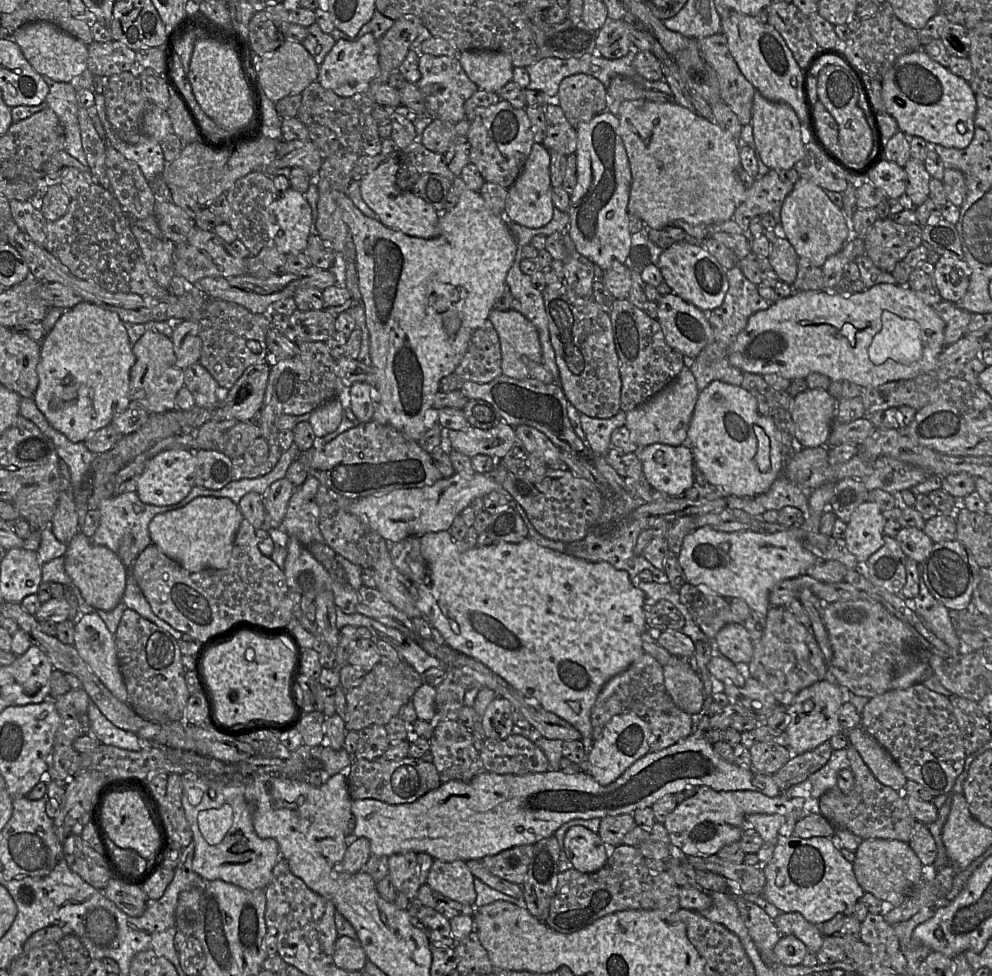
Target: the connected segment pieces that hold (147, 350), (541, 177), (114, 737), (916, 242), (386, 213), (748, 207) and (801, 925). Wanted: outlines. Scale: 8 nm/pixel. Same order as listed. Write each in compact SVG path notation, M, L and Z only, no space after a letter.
M147 329L133 345L135 364L130 371L130 399L142 405L150 413L163 413L177 409L176 396L184 386L184 371L176 366L176 356L171 338Z
M534 143L520 174L508 189L504 210L507 220L528 228L540 228L551 221L555 206L551 198L549 166L550 152L542 143Z
M89 698L88 719L90 733L101 743L121 749L140 751L145 742L137 734L120 729L110 722L100 711L97 705Z
M889 217L877 219L864 236L865 255L880 269L891 273L897 263L923 243L920 224L900 224Z
M399 151L386 157L384 162L359 181L361 196L376 214L378 220L386 227L408 236L424 239L435 238L439 235L438 221L441 213L420 197L415 196L412 191L404 191L397 187L396 174L400 164Z
M770 169L763 176L757 176L752 186L746 190L745 199L735 210L732 220L744 231L749 231L749 224L753 217L769 213L777 222L773 229L776 236L785 238L780 212L794 184L795 182L781 180L774 169Z
M781 912L773 923L782 936L793 935L805 944L812 953L821 948L824 936L817 925L807 921L799 912Z

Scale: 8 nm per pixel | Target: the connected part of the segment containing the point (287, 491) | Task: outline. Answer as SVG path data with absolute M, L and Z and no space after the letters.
M286 478L273 482L261 495L265 511L272 521L272 528L277 528L283 521L289 501L296 487Z

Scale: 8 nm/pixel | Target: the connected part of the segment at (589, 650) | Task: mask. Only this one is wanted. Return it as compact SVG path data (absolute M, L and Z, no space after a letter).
M449 531L425 533L419 536L419 540L421 555L426 562L429 574L429 583L415 584L416 585L415 605L421 612L422 618L425 618L429 622L429 624L442 636L444 642L449 647L480 661L481 663L486 665L491 671L493 671L495 674L497 674L498 676L503 678L506 682L508 682L510 685L512 685L515 689L519 690L521 693L530 698L536 699L545 710L556 714L557 716L561 717L562 719L572 724L581 733L581 741L583 742L584 746L588 750L590 750L594 742L593 727L591 724L591 709L595 703L595 700L600 690L611 677L627 668L643 652L641 645L641 634L647 629L647 626L645 624L645 613L643 610L643 593L632 585L627 572L624 570L616 569L608 562L588 562L586 560L576 558L574 556L570 556L562 552L541 546L529 537L525 538L523 541L519 543L495 543L487 547L469 546L464 540L455 539L449 533Z

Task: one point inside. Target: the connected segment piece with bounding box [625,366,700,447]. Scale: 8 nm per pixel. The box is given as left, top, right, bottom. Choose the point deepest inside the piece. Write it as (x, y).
(664, 418)

